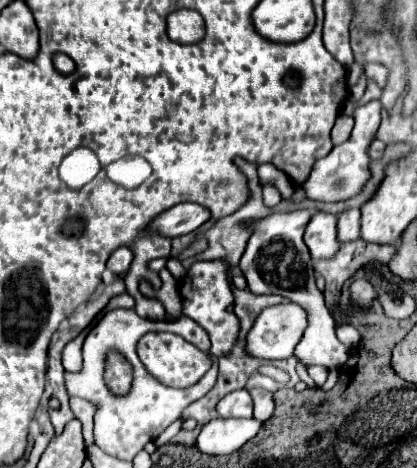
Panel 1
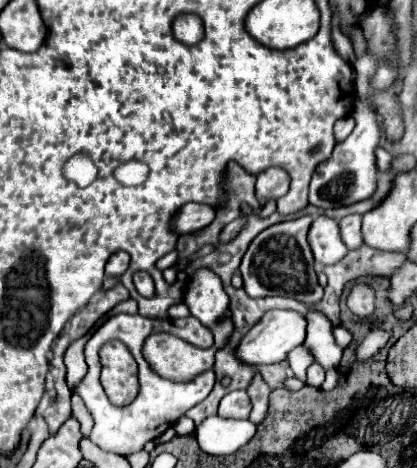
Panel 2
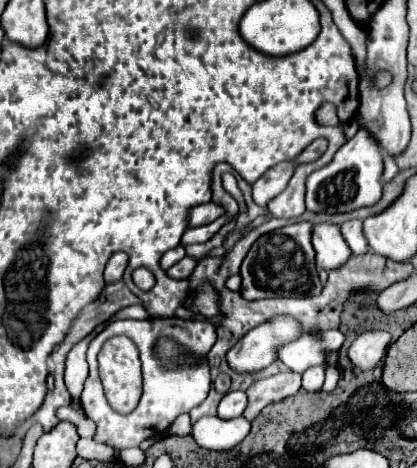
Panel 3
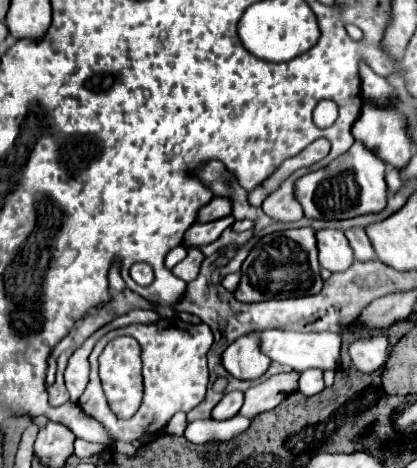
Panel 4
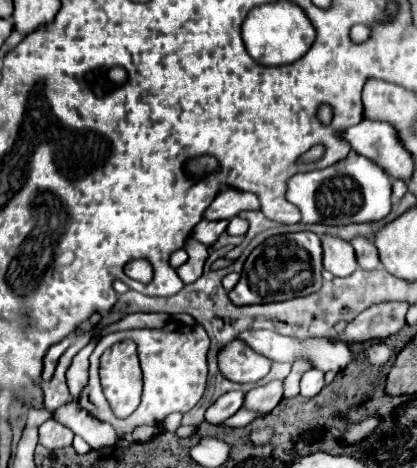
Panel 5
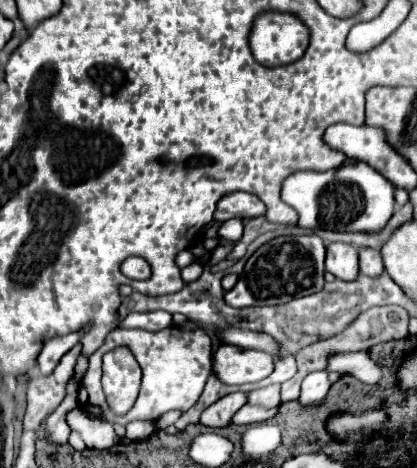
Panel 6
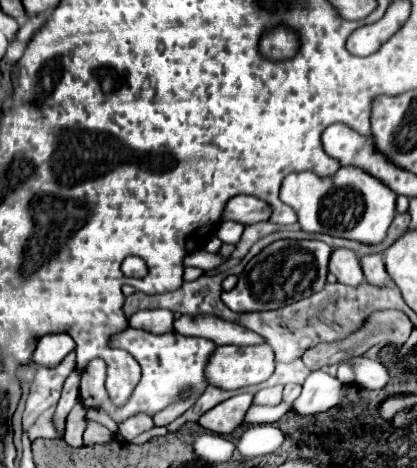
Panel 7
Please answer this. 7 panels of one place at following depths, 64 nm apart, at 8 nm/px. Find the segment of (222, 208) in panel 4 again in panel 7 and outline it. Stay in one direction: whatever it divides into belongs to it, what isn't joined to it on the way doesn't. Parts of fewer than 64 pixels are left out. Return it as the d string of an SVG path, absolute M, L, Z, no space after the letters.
M234 196L226 202L222 220L236 220L240 224L254 224L260 220L268 220L272 214L270 206L256 196Z

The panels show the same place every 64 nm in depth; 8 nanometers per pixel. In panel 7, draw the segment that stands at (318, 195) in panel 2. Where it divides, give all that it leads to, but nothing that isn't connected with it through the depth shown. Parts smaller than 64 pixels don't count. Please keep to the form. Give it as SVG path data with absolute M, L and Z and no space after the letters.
M340 168L332 176L314 176L314 172L288 174L280 188L280 200L296 210L304 232L322 232L364 244L378 244L386 238L396 210L396 194L362 168Z

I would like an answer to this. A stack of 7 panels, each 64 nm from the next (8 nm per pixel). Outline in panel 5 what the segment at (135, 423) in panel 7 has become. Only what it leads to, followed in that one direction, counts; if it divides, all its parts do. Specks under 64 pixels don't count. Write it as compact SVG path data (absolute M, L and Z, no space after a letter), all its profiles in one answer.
M140 426L140 428L136 428L136 432L134 432L132 436L134 436L136 442L148 442L148 440L152 440L158 432L160 432L158 428L152 428L152 426Z

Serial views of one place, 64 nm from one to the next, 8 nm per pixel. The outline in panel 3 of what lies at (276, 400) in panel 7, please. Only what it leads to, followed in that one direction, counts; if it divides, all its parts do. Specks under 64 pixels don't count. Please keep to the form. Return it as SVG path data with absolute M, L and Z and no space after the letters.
M282 372L264 380L256 380L248 390L248 408L244 412L246 420L254 420L268 404L296 394L302 388L302 376L294 372Z

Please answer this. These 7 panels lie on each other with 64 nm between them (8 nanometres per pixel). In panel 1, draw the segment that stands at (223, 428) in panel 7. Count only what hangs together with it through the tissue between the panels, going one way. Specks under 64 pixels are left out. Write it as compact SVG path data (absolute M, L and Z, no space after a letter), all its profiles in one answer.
M236 390L226 394L218 402L218 414L222 418L252 418L252 398L248 390Z

